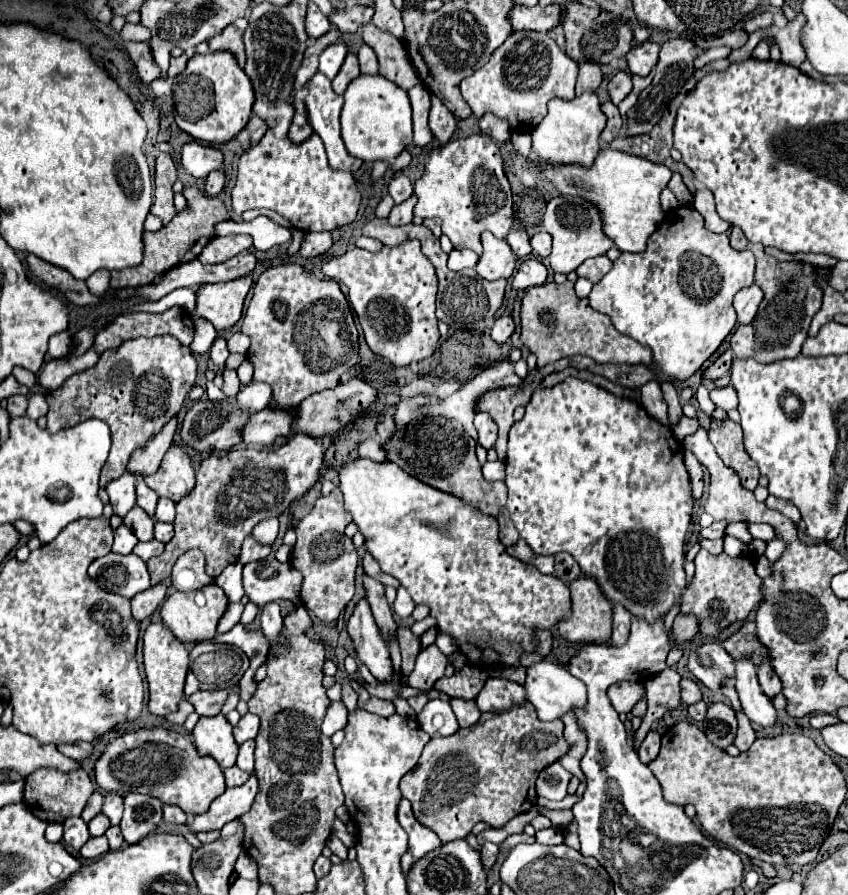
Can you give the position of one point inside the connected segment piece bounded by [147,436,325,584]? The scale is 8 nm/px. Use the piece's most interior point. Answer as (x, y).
(233, 493)

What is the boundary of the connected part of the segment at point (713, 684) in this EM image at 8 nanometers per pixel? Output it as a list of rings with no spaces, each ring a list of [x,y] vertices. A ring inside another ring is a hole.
[[[717,640],[693,650],[687,668],[709,690],[721,690],[725,680],[735,678],[735,660]]]

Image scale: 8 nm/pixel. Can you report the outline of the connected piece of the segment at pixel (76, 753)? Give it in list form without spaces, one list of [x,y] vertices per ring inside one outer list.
[[[81,742],[81,744],[63,744],[63,746],[57,746],[65,756],[73,758],[73,760],[85,760],[85,758],[91,758],[95,746],[89,744],[89,742]]]

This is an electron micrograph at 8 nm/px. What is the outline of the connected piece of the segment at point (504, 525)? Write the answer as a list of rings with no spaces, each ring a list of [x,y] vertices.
[[[433,418],[433,420],[415,420],[413,424],[407,424],[405,428],[397,428],[391,442],[385,444],[387,448],[387,460],[395,462],[401,470],[415,476],[417,480],[455,494],[463,498],[465,502],[473,504],[485,514],[491,514],[499,520],[499,536],[505,546],[513,546],[519,540],[519,532],[509,520],[509,512],[505,506],[507,500],[507,488],[505,482],[487,482],[481,474],[481,464],[475,456],[475,440],[463,430],[461,424],[455,420],[445,418]]]

